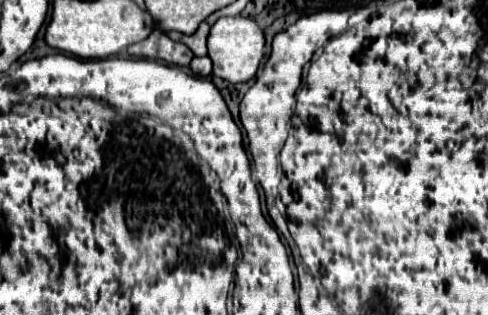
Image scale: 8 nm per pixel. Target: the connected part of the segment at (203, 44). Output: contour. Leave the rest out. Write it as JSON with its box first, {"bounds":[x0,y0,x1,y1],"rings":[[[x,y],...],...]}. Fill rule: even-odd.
{"bounds":[179,22,211,56],"rings":[[[203,22],[195,34],[191,34],[191,36],[181,34],[179,42],[189,46],[195,56],[207,56],[207,36],[209,36],[209,30],[211,30],[211,26],[207,22]]]}

